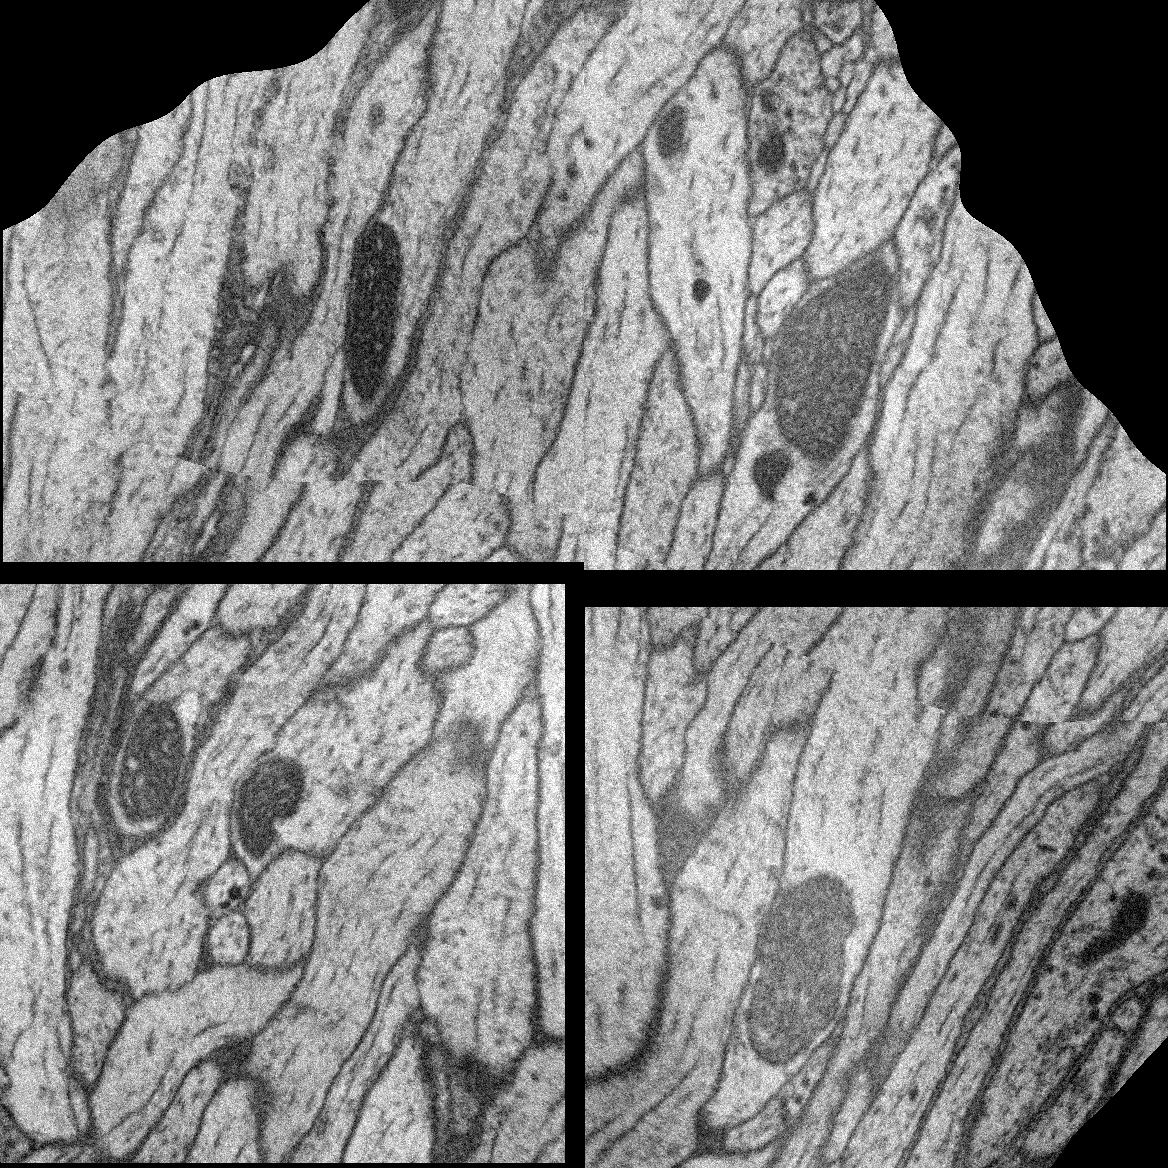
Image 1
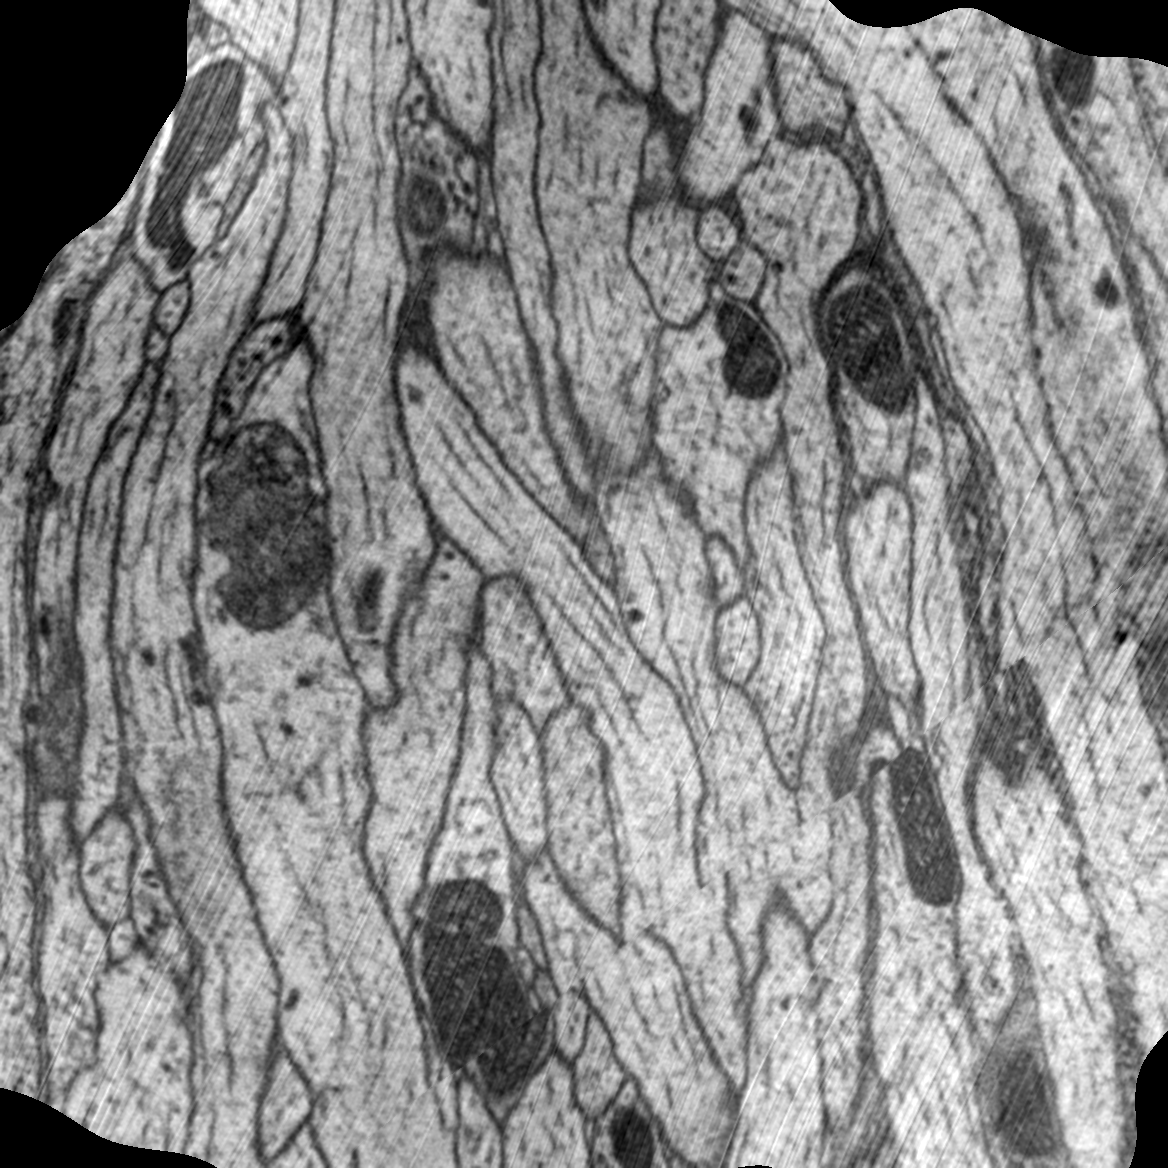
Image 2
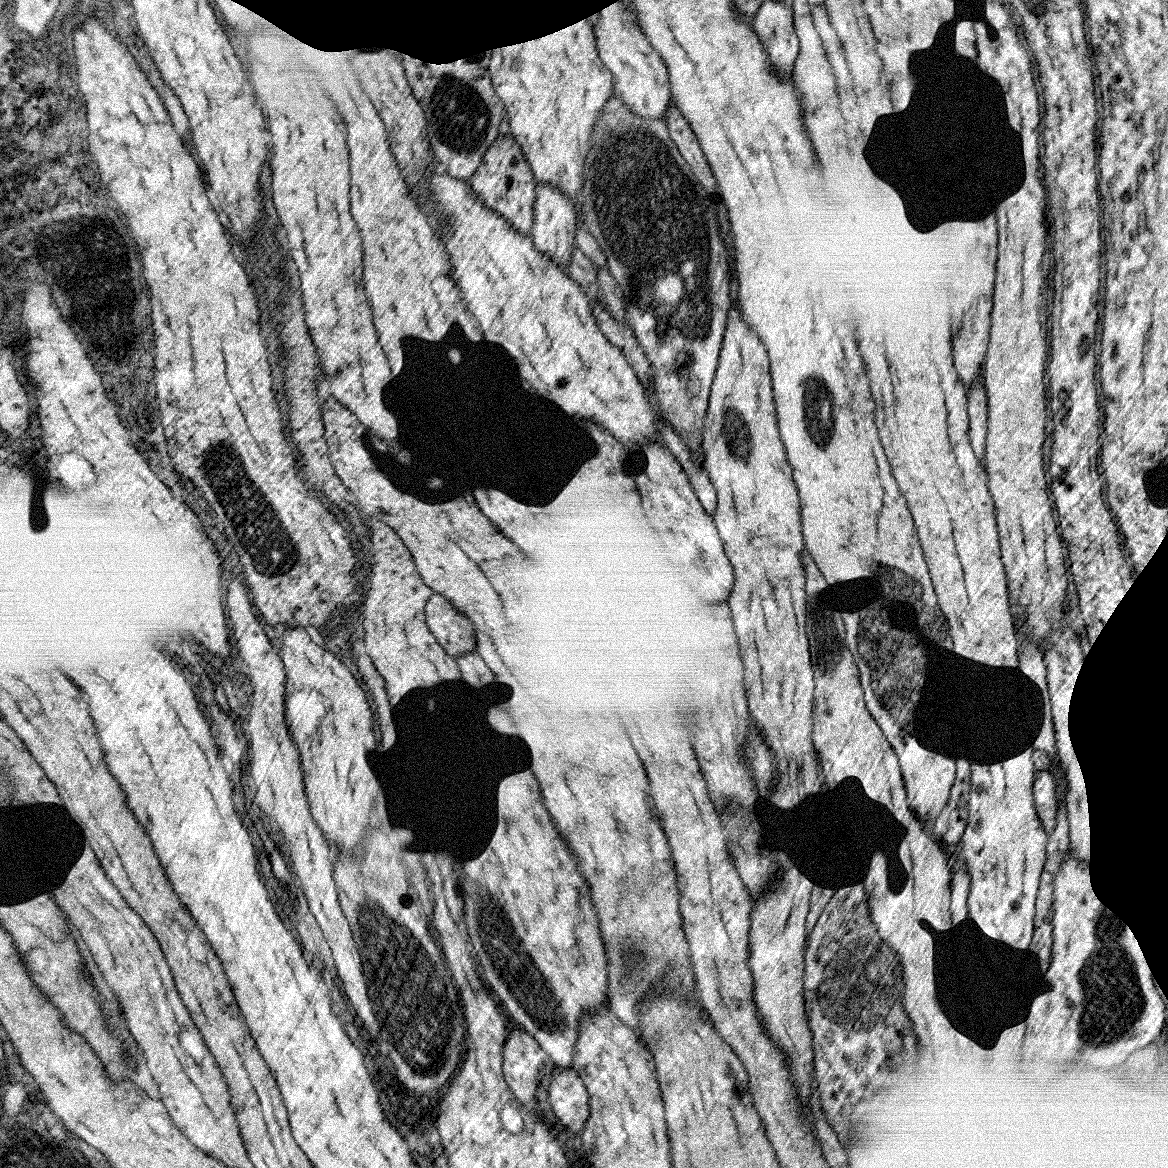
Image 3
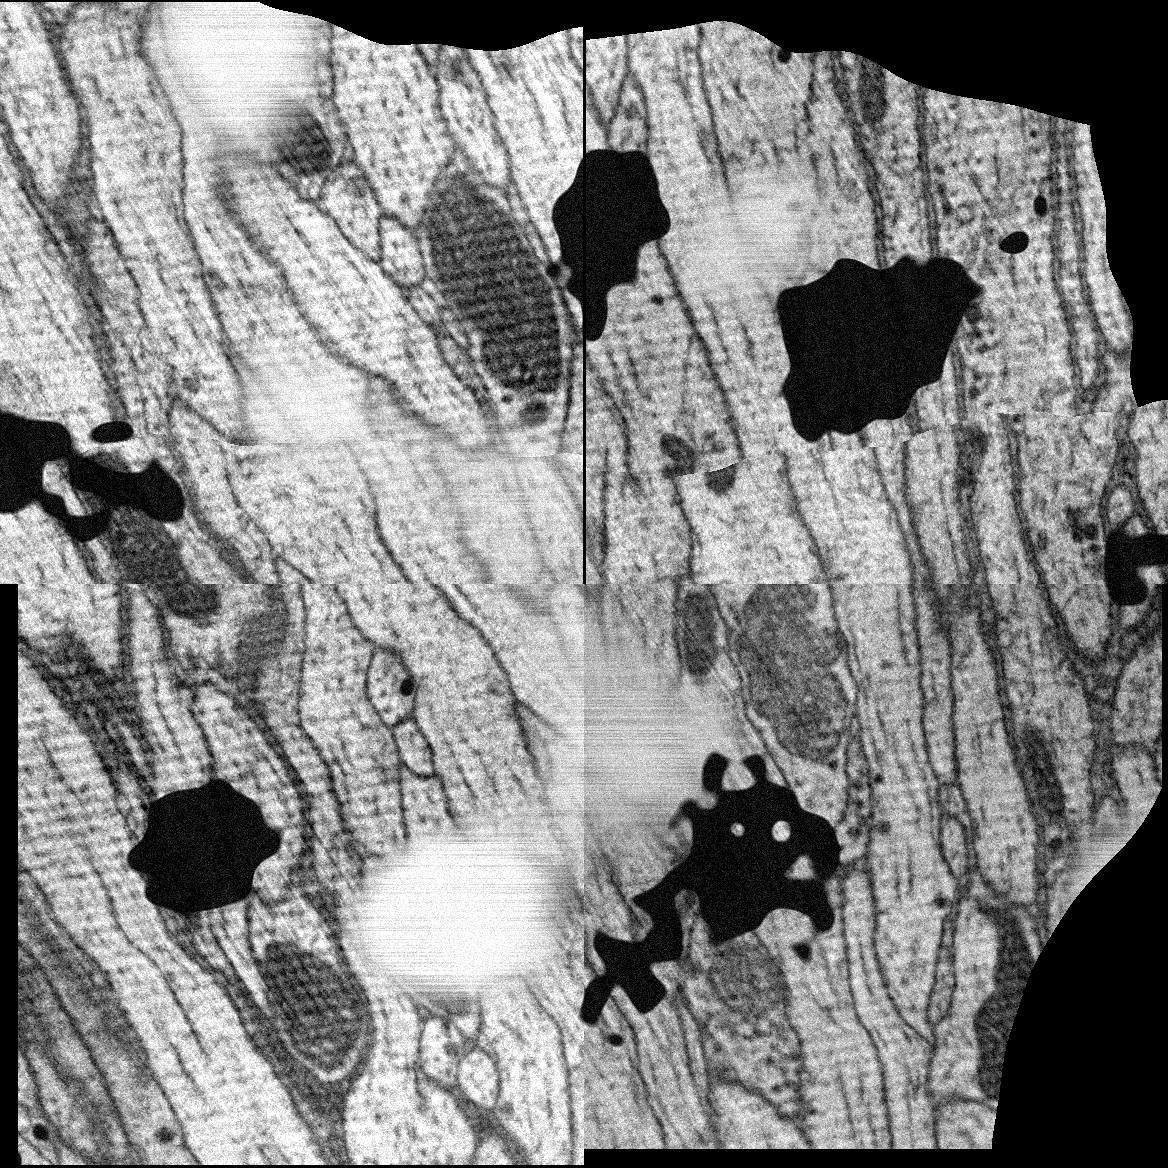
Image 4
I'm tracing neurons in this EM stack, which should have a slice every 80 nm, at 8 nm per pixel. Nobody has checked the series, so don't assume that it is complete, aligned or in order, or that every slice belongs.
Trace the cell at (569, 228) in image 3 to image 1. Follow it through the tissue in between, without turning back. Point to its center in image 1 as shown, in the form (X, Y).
(783, 290)

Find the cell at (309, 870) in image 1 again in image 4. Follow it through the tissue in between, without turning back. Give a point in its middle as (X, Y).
(532, 1106)

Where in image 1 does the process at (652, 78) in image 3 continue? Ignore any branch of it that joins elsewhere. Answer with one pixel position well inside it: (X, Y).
(918, 236)

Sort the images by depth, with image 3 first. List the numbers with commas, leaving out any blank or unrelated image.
3, 4, 2, 1

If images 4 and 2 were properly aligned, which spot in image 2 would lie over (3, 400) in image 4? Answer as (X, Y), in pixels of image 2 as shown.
(967, 965)

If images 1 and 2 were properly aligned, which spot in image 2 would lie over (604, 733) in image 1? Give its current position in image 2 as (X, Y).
(569, 616)

